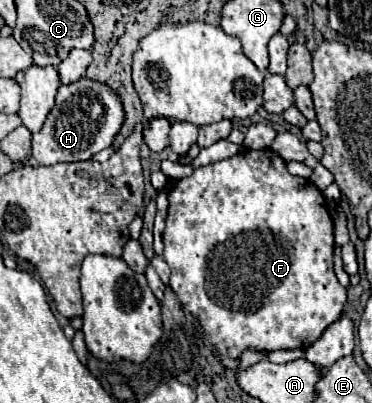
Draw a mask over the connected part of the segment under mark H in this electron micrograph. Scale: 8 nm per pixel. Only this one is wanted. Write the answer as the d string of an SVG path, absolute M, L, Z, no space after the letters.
M79 79L71 85L61 85L57 91L55 107L47 115L47 121L39 133L33 135L33 157L39 165L57 165L71 161L85 161L105 147L111 147L119 125L123 123L123 107L107 85Z

